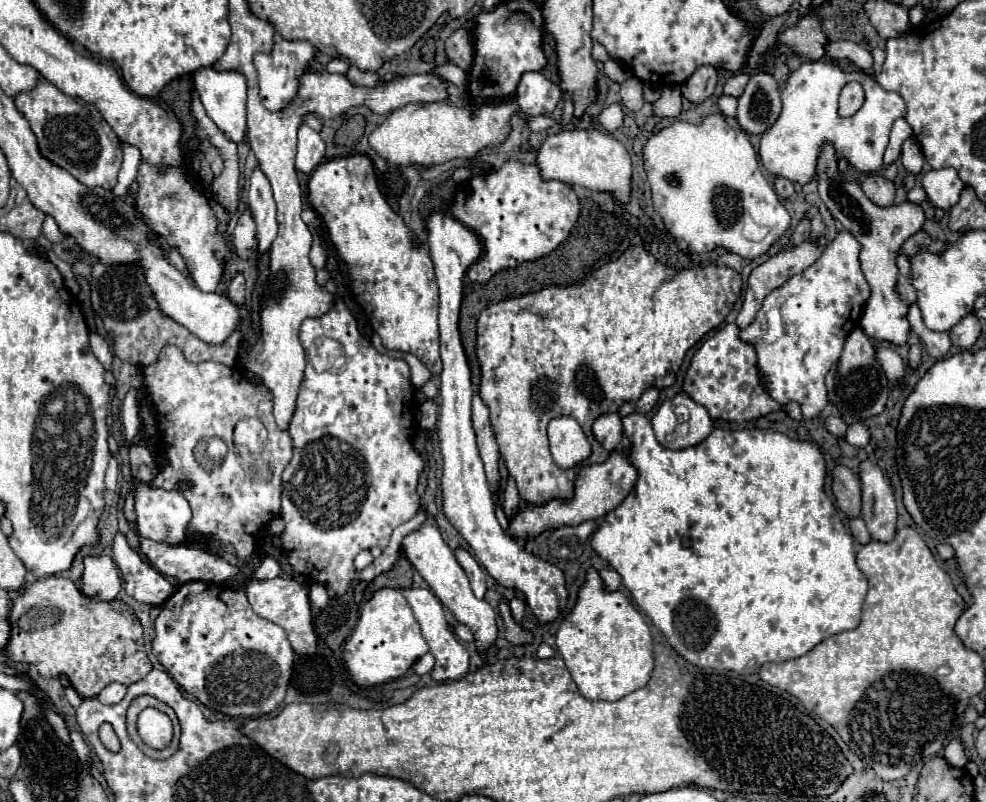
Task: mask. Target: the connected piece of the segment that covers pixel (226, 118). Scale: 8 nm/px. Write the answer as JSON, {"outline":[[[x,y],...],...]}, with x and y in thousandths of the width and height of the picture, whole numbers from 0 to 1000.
{"outline":[[[210,84],[196,91],[196,101],[210,143],[218,151],[218,156],[226,163],[226,168],[232,176],[242,181],[248,171],[248,116],[251,116],[248,96],[240,89],[218,89]]]}

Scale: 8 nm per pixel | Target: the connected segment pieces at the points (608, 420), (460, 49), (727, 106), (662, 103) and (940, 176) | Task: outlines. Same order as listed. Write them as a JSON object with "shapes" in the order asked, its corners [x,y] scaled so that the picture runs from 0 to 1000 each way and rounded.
{"shapes":[[[[614,515],[601,527],[601,542],[603,547],[616,560],[622,562],[630,545],[632,545],[632,532],[630,532],[630,520],[626,515]]],[[[478,26],[472,29],[466,39],[461,39],[451,51],[451,71],[453,71],[453,76],[461,79],[463,84],[468,84],[472,89],[480,79],[480,56],[478,56],[478,46],[476,46],[476,34],[478,34]]],[[[731,118],[729,121],[729,133],[731,133],[731,141],[739,148],[745,148],[747,146],[747,123],[743,121],[737,121],[737,118]]],[[[676,108],[672,118],[662,128],[662,141],[664,146],[687,146],[691,141],[691,108]]],[[[950,211],[950,216],[942,213],[936,218],[936,236],[944,258],[956,263],[962,263],[973,251],[977,233],[969,211]]]]}

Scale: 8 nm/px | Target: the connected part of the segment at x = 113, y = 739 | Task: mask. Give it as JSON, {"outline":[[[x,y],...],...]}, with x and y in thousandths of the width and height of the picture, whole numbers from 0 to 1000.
{"outline":[[[109,906],[109,909],[100,909],[100,919],[102,924],[106,926],[106,931],[111,936],[121,936],[121,924],[119,924],[119,916]]]}

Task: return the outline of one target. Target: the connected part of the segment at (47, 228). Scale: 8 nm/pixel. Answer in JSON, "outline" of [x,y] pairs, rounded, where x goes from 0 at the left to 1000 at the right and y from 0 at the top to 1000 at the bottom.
{"outline":[[[46,271],[46,278],[44,278],[44,293],[50,298],[50,300],[54,300],[54,303],[58,303],[58,300],[64,300],[66,298],[66,293],[60,288],[60,283],[58,283],[58,278],[54,276],[54,271]]]}

